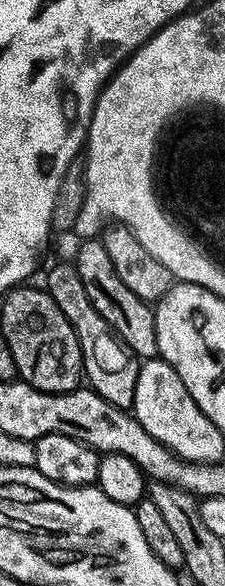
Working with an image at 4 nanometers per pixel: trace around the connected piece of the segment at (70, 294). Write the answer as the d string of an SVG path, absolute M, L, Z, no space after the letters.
M74 264L53 266L47 273L45 288L53 303L57 303L61 311L65 311L65 319L69 319L69 323L75 328L75 334L81 343L86 384L94 393L101 395L101 399L113 403L113 407L130 410L137 395L140 358L111 330L109 323L101 319L101 311L97 311L97 307L89 303L85 283L81 283L81 275L77 275Z

